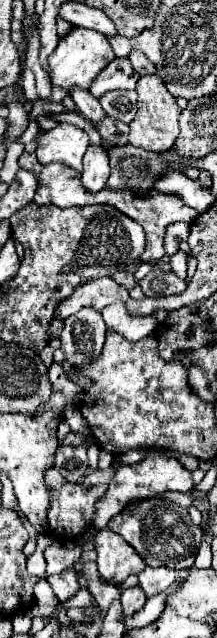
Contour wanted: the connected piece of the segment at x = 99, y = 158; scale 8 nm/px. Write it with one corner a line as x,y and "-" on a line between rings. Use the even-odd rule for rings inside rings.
90,145
86,155
84,155
84,171
80,175
82,185
90,193
98,193
100,189
104,189
104,185
108,181
108,175
110,175
110,167
108,167
106,149

